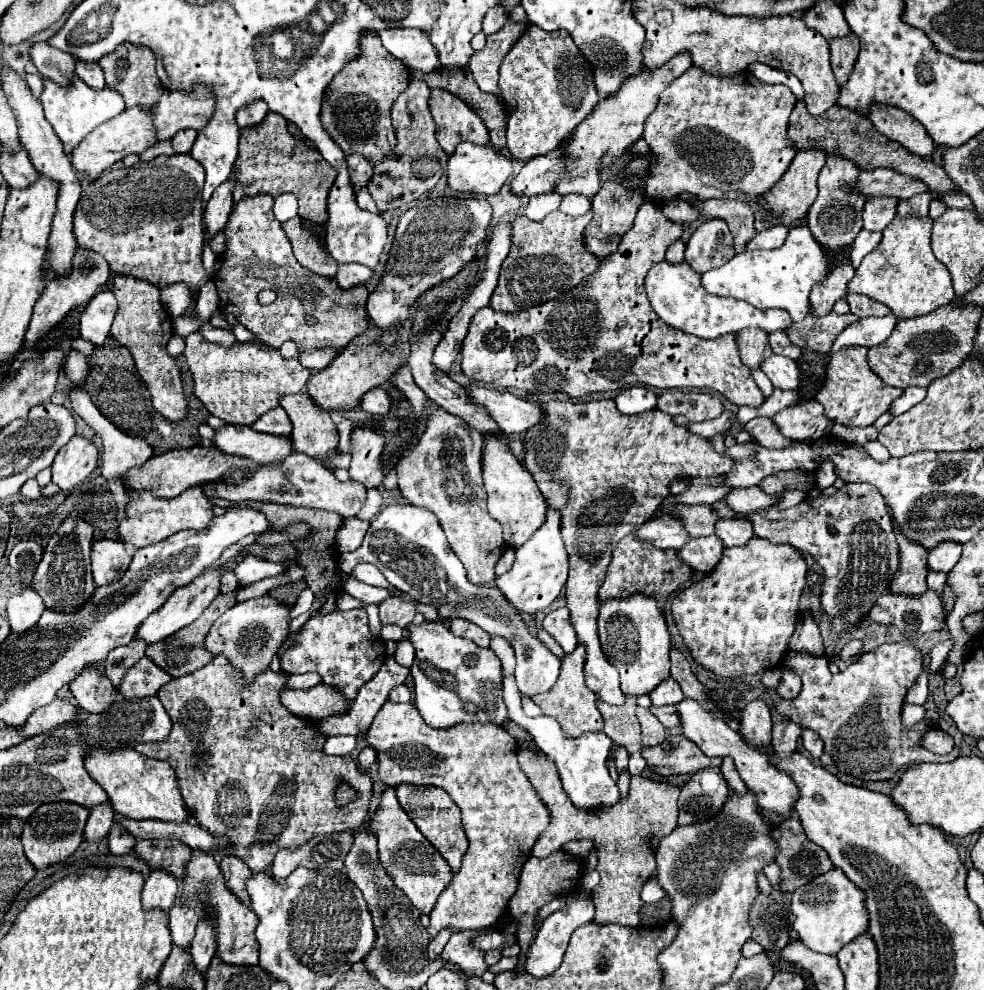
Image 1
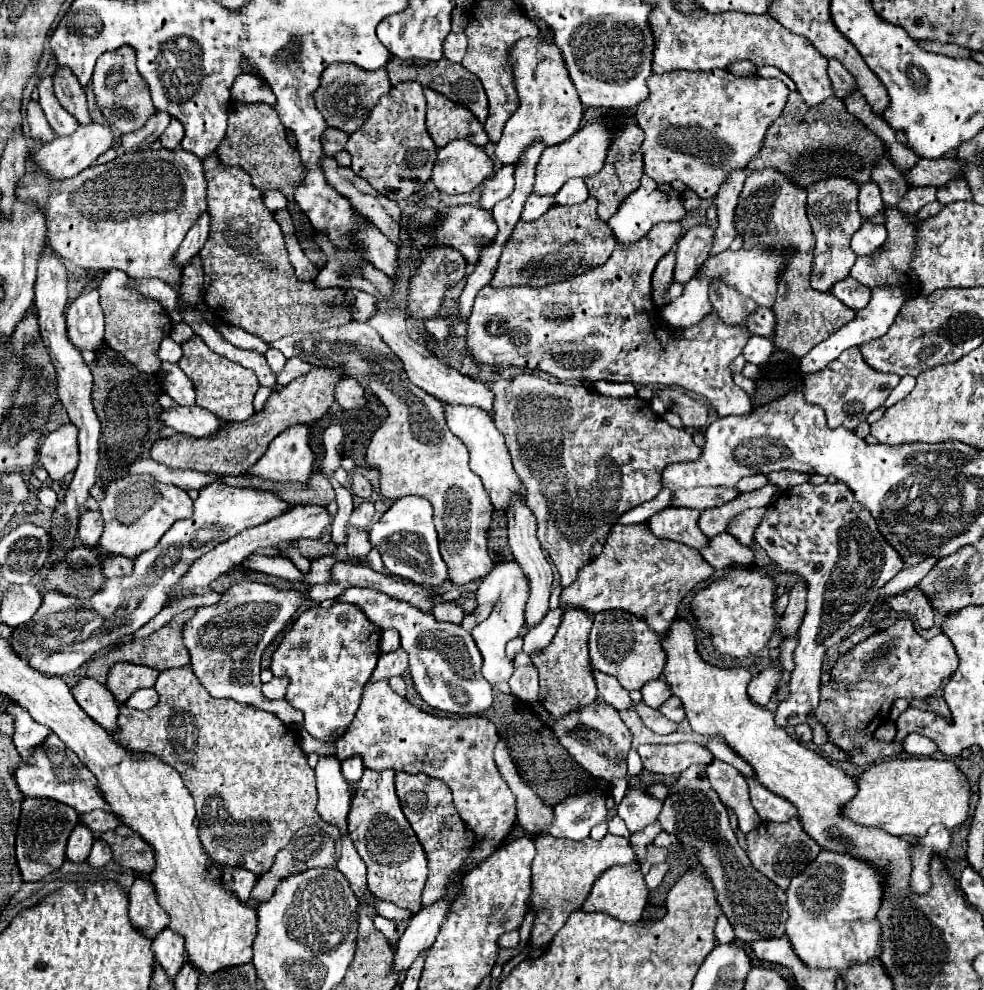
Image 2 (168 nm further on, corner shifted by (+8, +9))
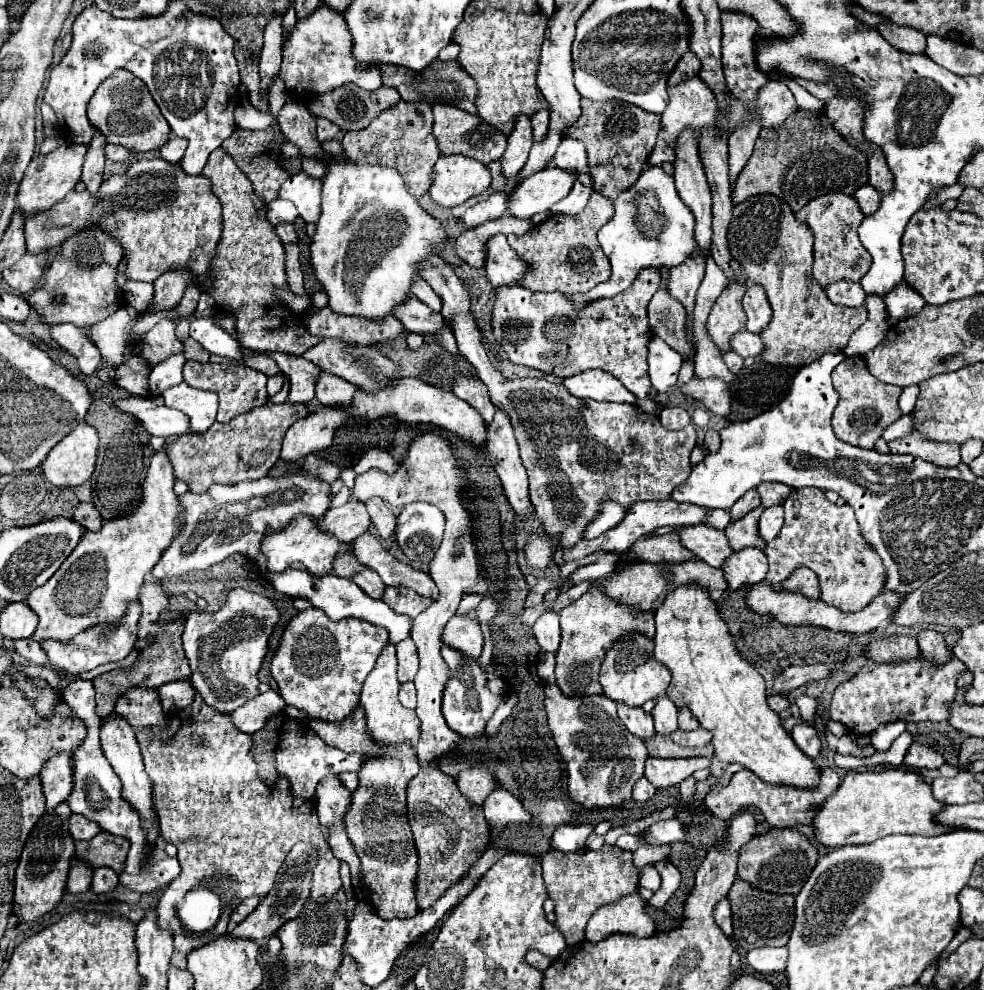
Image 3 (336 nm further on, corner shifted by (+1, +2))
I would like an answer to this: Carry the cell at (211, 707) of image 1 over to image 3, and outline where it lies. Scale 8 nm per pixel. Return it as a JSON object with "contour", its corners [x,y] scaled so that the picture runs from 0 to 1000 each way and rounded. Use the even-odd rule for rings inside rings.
{"contour":[[[198,699],[198,707],[190,715],[172,721],[168,735],[145,735],[139,739],[139,747],[141,747],[143,762],[145,762],[147,780],[151,782],[153,792],[155,792],[155,816],[160,818],[160,824],[164,830],[164,844],[170,851],[180,853],[182,857],[180,869],[184,873],[184,883],[170,895],[170,899],[166,901],[160,913],[162,935],[174,937],[176,947],[178,947],[178,960],[176,960],[174,974],[188,978],[190,976],[188,966],[190,962],[194,962],[194,958],[202,958],[214,952],[216,947],[221,947],[223,943],[229,943],[235,919],[239,919],[239,915],[247,907],[255,903],[271,905],[271,901],[279,893],[284,875],[288,873],[296,855],[302,851],[314,848],[316,853],[324,857],[326,869],[334,869],[334,879],[320,879],[318,901],[314,909],[322,909],[326,905],[340,905],[340,901],[347,897],[347,887],[345,887],[347,869],[338,865],[336,855],[326,840],[326,832],[320,822],[320,812],[314,808],[314,810],[308,810],[306,814],[298,814],[300,806],[296,800],[296,790],[292,786],[282,786],[277,794],[263,788],[261,770],[257,768],[257,743],[241,737],[235,729],[235,721],[227,721],[214,715]],[[202,895],[221,901],[225,907],[225,915],[227,915],[223,931],[218,933],[216,939],[208,943],[192,941],[180,925],[180,913],[184,911],[184,907],[190,903],[190,899],[202,897]]]}

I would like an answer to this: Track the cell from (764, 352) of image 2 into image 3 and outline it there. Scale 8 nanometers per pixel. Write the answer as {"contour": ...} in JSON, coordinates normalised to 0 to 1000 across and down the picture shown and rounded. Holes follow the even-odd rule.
{"contour":[[[755,333],[755,337],[747,337],[747,341],[743,345],[743,352],[747,356],[751,356],[755,362],[761,362],[761,360],[771,362],[775,358],[775,354],[777,354],[777,347],[775,347],[773,339]]]}

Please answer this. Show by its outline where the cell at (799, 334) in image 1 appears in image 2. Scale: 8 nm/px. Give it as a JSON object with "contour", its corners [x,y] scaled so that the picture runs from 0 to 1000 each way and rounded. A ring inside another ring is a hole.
{"contour":[[[785,171],[764,173],[758,179],[756,191],[750,199],[748,217],[746,217],[748,235],[756,241],[756,249],[770,247],[793,247],[805,249],[805,262],[801,262],[801,270],[793,276],[791,296],[787,306],[789,330],[785,336],[785,346],[791,353],[807,357],[809,361],[817,361],[827,348],[841,342],[856,328],[870,320],[870,314],[854,306],[846,296],[831,296],[823,290],[823,274],[825,274],[825,229],[819,219],[819,193],[805,187],[795,175]]]}

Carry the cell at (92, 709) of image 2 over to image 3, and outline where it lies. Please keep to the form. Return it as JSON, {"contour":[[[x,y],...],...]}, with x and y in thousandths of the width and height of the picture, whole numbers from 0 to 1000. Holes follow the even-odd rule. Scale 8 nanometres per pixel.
{"contour":[[[121,721],[109,723],[109,725],[103,727],[103,756],[105,756],[105,762],[107,762],[109,770],[113,772],[113,776],[117,778],[117,782],[123,786],[125,806],[145,826],[145,838],[149,842],[149,848],[151,851],[158,851],[162,846],[162,836],[158,836],[158,830],[162,826],[160,826],[160,822],[158,822],[158,818],[153,814],[153,790],[151,790],[149,780],[145,776],[145,768],[143,768],[143,760],[141,760],[139,745],[137,745],[137,737],[133,737],[131,729],[125,727]]]}

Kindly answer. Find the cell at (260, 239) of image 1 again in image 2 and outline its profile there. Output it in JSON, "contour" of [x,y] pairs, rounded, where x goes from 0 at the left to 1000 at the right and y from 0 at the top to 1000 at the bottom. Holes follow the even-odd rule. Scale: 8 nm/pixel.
{"contour":[[[222,157],[205,161],[211,183],[213,239],[203,252],[207,274],[207,304],[230,328],[244,330],[278,346],[303,334],[327,334],[356,324],[348,306],[348,292],[323,292],[317,284],[303,284],[293,264],[289,237],[276,215],[266,205],[266,195],[256,189],[244,169],[228,169]]]}

